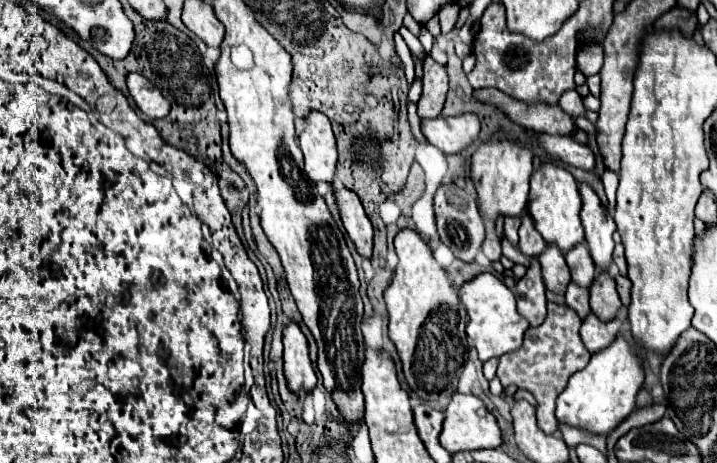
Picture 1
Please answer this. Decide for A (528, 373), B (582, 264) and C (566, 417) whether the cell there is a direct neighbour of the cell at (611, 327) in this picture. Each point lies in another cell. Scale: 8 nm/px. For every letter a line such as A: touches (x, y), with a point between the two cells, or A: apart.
A: touches (582, 341)
B: apart
C: touches (608, 345)

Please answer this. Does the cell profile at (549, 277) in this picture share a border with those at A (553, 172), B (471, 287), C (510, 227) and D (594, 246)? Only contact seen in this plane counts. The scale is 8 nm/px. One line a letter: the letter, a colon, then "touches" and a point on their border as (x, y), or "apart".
A: touches (557, 248)
B: apart
C: apart
D: apart

